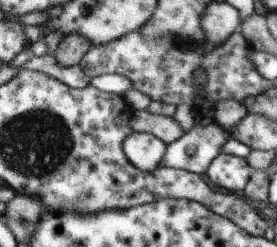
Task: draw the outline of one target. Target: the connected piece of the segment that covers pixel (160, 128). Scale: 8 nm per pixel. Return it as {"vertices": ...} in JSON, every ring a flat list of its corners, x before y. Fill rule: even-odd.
{"vertices":[[136,110,131,127,132,132,148,132,163,140,165,144,182,138,184,133,173,117,150,114,147,110]]}

